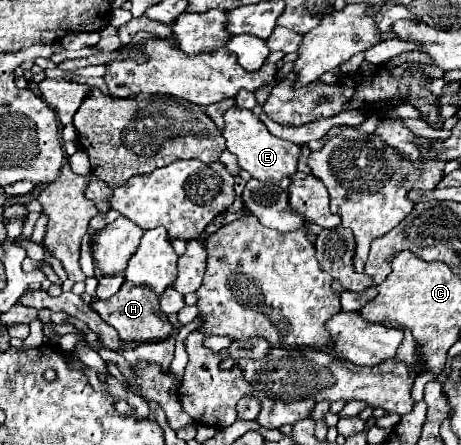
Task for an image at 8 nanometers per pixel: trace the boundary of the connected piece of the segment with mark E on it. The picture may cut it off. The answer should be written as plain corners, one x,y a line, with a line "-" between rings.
234,106
224,112
224,122
226,128
222,130
222,136
226,138
226,148
238,158
238,166
246,170
252,178
272,182
274,186
288,190
288,186
292,184
292,174
296,174
298,170
300,146
270,134
268,128
250,110
240,110

